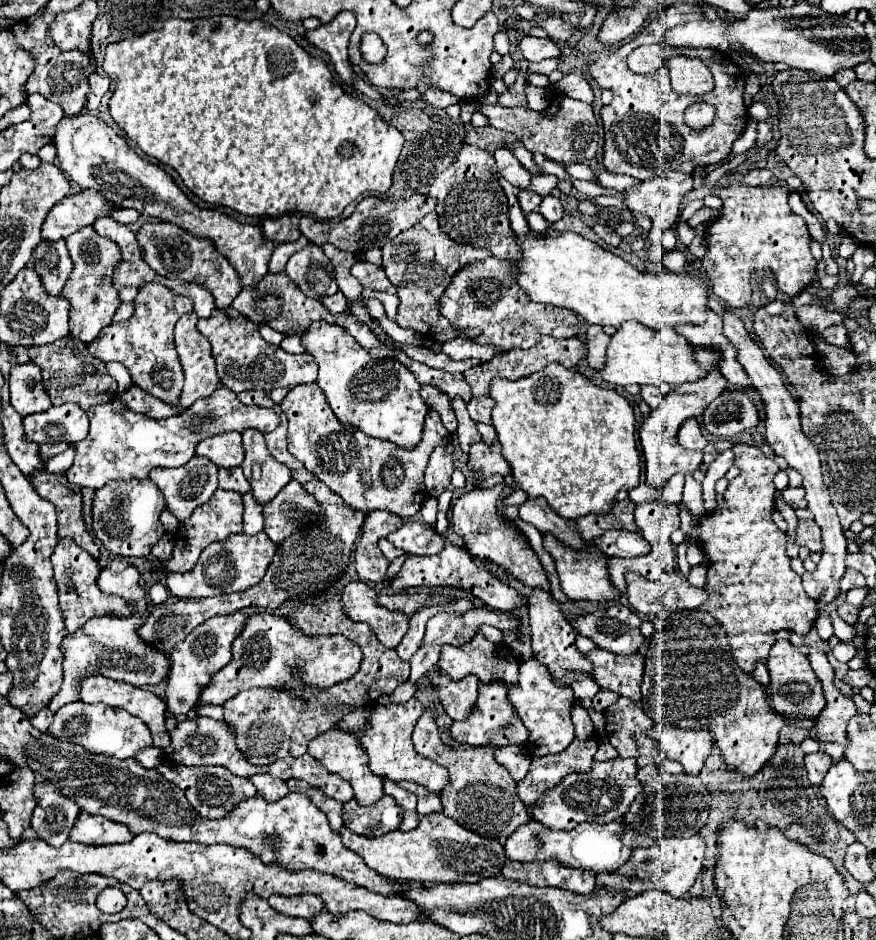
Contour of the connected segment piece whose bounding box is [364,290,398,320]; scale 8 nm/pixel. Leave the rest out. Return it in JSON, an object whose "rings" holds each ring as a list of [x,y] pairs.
{"rings":[[[368,290],[364,292],[366,298],[378,298],[384,308],[386,308],[386,314],[394,320],[396,318],[396,308],[398,308],[398,296],[396,294],[388,294],[388,292],[374,292],[374,290]]]}

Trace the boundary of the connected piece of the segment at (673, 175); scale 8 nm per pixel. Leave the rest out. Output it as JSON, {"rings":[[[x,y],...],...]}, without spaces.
{"rings":[[[666,172],[666,174],[660,174],[652,180],[646,180],[630,190],[626,190],[626,206],[642,216],[648,216],[652,220],[652,232],[650,232],[650,244],[648,244],[648,262],[654,266],[654,268],[660,268],[662,266],[662,260],[664,260],[664,254],[666,250],[662,248],[662,234],[666,230],[672,230],[678,216],[680,216],[680,200],[686,196],[686,190],[690,190],[694,186],[694,174],[682,174],[682,172]]]}

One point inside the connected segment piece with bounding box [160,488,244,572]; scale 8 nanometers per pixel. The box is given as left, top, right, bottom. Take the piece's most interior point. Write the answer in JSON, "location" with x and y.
{"location":[215,521]}

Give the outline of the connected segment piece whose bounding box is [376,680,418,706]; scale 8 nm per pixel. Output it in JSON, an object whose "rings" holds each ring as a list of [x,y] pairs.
{"rings":[[[408,680],[408,682],[404,682],[402,686],[398,686],[398,688],[394,690],[394,694],[384,694],[384,696],[380,696],[380,698],[376,700],[376,706],[390,706],[390,704],[406,702],[406,700],[410,700],[410,698],[416,694],[416,690],[418,690],[418,684]]]}

